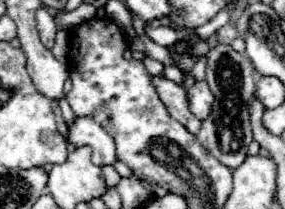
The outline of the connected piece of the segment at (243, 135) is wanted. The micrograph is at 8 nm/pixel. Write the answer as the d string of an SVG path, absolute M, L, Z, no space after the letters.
M216 44L206 54L206 82L214 94L212 112L206 120L202 120L198 142L222 164L228 168L238 168L248 154L248 146L252 142L250 130L250 100L256 92L254 68L246 54L232 50L228 44Z

